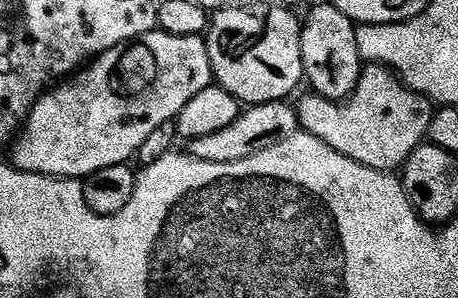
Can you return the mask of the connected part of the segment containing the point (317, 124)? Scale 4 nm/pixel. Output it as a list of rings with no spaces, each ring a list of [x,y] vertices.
[[[368,65],[361,70],[355,91],[346,101],[337,102],[315,93],[308,93],[301,103],[295,104],[300,131],[307,138],[317,139],[330,149],[350,157],[366,169],[396,173],[404,162],[428,138],[434,107],[426,96],[401,83],[387,67]]]

